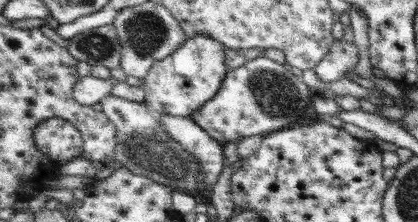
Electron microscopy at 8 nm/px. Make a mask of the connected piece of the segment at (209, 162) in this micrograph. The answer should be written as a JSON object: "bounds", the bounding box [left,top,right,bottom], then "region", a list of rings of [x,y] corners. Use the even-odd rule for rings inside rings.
{"bounds":[159,114,227,192],"region":[[[159,114],[167,133],[191,153],[198,157],[200,177],[205,182],[207,192],[215,191],[227,161],[225,146],[213,139],[210,133],[192,117]]]}

